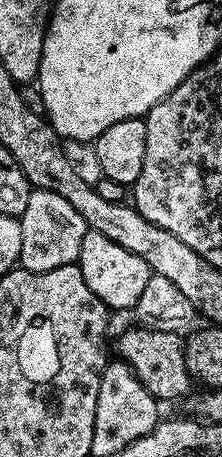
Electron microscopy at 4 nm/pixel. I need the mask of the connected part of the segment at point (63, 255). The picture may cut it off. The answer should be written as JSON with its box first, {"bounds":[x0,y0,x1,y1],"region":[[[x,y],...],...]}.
{"bounds":[18,190,87,271],"region":[[[31,190],[28,197],[28,209],[20,217],[22,240],[18,262],[23,271],[47,271],[60,269],[60,265],[77,263],[80,245],[87,233],[86,222],[60,193]]]}

